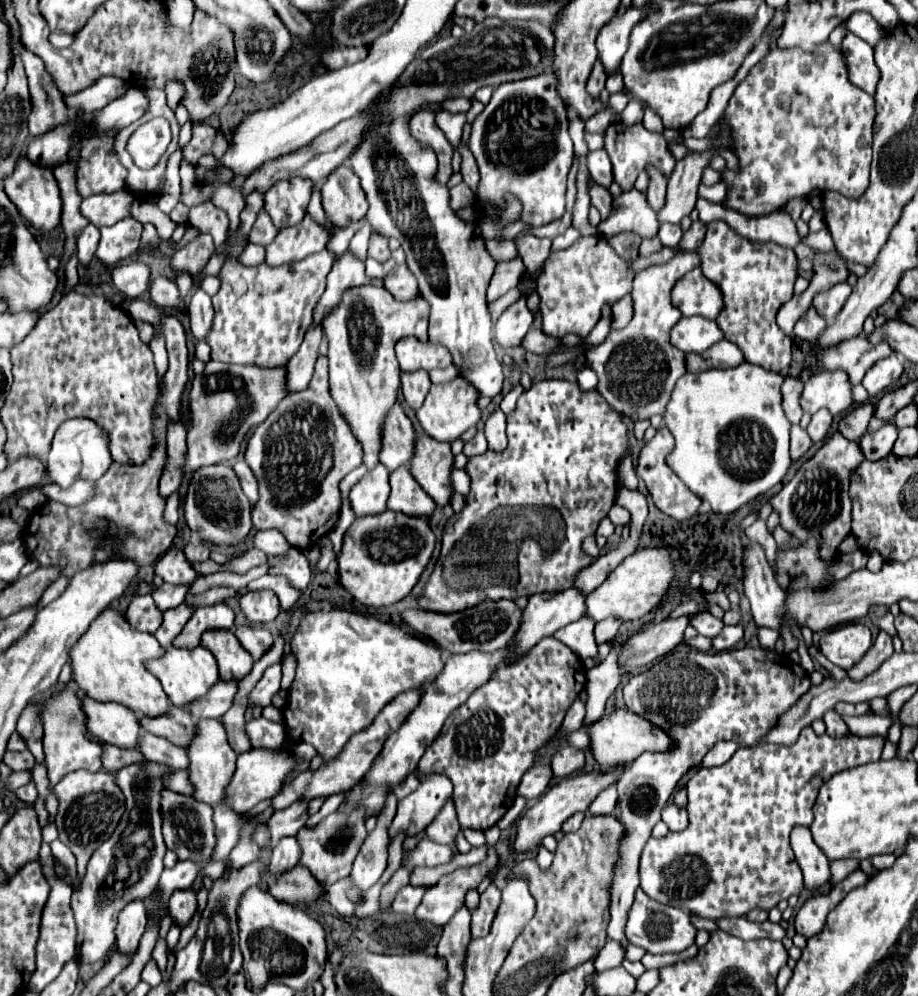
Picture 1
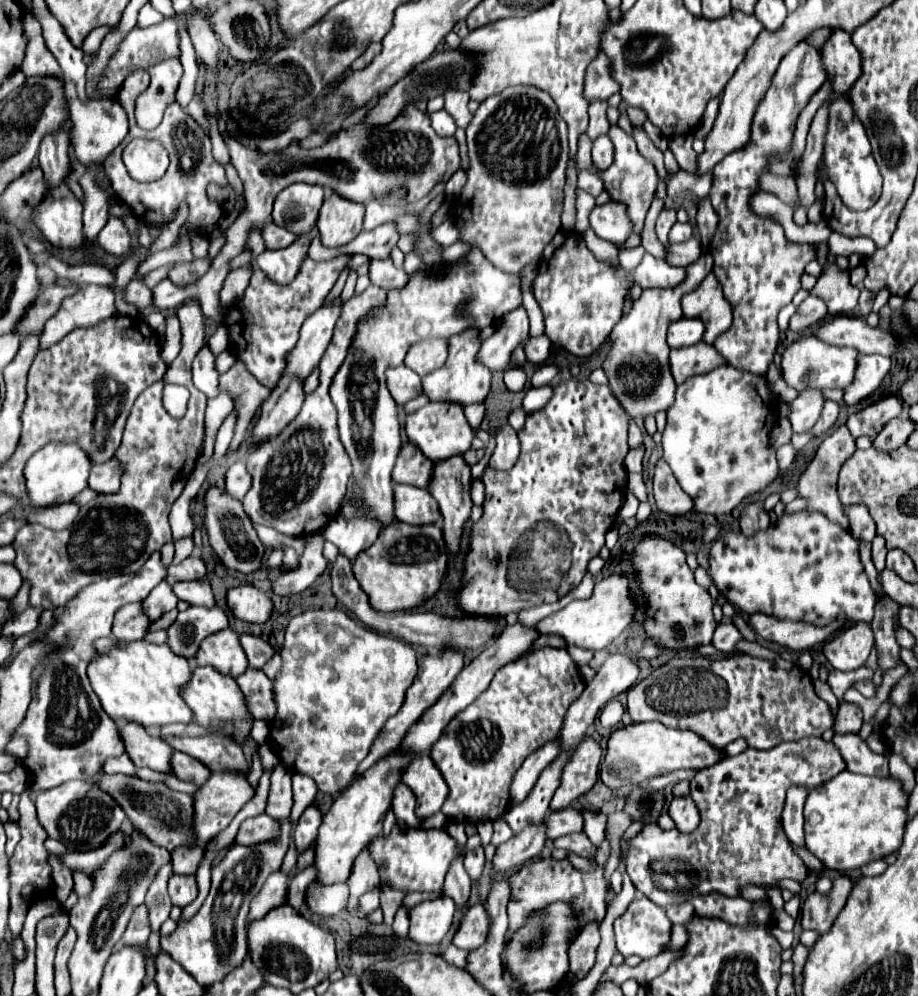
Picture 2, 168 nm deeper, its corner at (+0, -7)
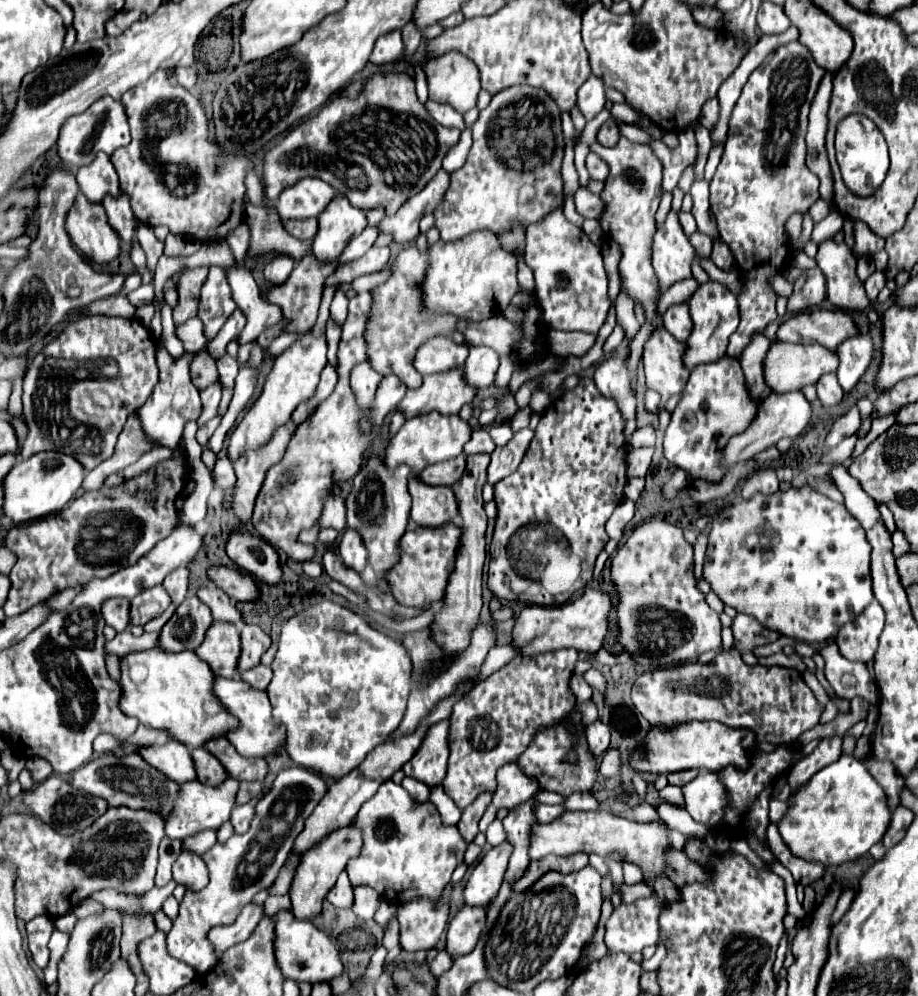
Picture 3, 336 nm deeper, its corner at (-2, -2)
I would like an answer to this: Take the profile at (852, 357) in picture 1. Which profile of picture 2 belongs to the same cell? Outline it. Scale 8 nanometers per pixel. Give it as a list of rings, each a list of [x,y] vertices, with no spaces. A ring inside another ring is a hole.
[[[802,335],[798,341],[790,343],[780,361],[782,379],[794,387],[796,391],[804,389],[844,389],[848,383],[852,383],[852,375],[856,371],[856,359],[858,351],[846,349],[846,347],[834,347],[828,343],[820,343],[814,335]]]

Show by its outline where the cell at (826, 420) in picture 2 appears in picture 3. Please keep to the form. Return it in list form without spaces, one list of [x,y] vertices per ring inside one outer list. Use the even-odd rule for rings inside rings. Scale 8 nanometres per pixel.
[[[826,374],[818,380],[816,384],[818,388],[818,398],[822,402],[822,406],[836,406],[842,402],[844,398],[844,392],[842,388],[838,386],[838,380],[836,380],[836,374]]]

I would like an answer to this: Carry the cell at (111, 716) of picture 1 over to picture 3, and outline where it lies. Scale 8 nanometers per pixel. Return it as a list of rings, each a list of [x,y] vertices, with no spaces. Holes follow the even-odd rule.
[[[168,740],[164,746],[144,746],[138,752],[150,766],[158,768],[178,784],[196,780],[196,770],[190,752],[186,746],[182,746],[182,742]]]

